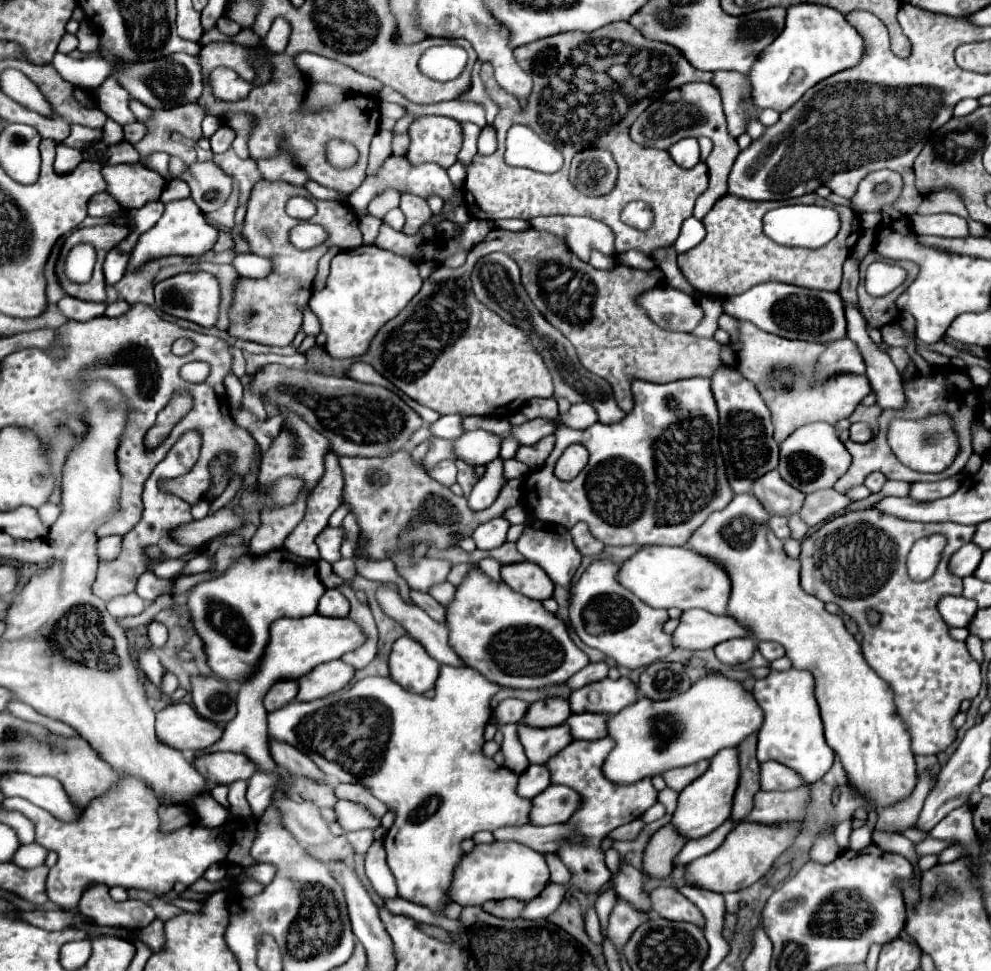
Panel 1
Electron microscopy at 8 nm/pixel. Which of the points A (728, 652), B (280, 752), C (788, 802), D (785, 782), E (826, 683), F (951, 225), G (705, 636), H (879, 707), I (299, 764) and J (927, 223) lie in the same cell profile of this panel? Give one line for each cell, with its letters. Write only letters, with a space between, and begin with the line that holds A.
A
B I
C
D
E H
F J
G

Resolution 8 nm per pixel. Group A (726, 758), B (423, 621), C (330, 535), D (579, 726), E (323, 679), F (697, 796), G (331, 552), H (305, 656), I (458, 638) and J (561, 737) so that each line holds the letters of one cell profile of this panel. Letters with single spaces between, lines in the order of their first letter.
A F
B
C G
D
E
H
I
J

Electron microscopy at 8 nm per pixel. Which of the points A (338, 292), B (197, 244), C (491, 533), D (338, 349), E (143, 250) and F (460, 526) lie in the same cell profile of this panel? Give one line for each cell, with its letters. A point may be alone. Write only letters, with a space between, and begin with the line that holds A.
A D
B E
C
F

